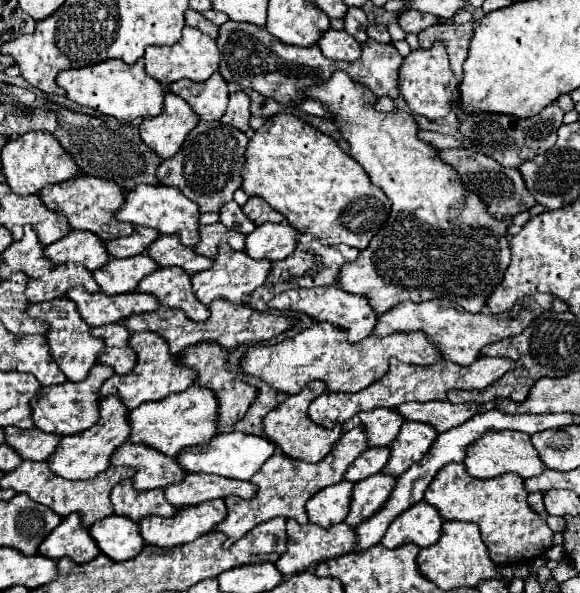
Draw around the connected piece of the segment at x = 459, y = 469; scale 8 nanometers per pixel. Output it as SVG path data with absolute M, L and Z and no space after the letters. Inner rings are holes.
M448 463L436 473L424 499L434 505L444 519L476 523L480 527L482 541L490 551L490 557L498 565L530 563L544 555L544 551L552 545L554 533L548 523L536 515L534 509L530 509L524 479L516 473L498 475L494 479L476 479L468 475L464 463Z

